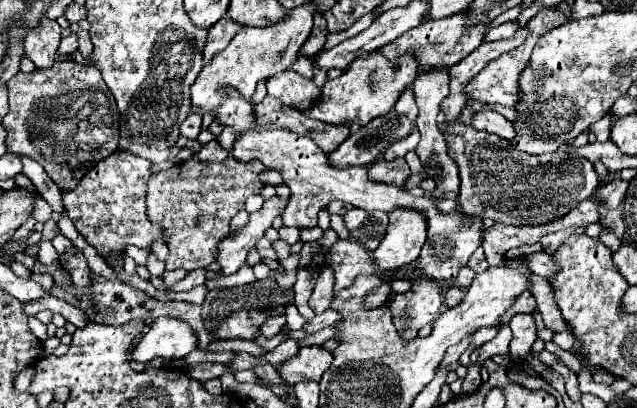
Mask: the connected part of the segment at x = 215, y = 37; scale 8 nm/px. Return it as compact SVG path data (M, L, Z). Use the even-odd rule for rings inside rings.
M228 16L218 20L208 32L208 40L204 46L204 64L208 64L218 50L224 50L230 44L230 38L238 34L238 30L242 30L242 26L238 26L238 22L230 22Z

